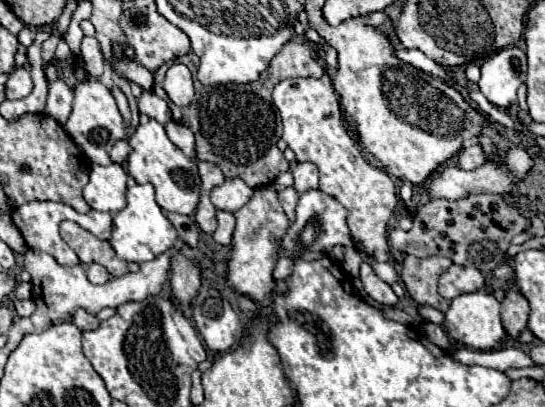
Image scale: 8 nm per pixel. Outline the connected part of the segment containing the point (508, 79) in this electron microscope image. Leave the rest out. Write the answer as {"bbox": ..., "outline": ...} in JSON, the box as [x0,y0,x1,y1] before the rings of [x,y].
{"bbox":[479,47,527,109],"outline":[[[521,47],[497,51],[481,65],[479,91],[499,109],[517,105],[517,87],[527,75],[527,55]]]}

